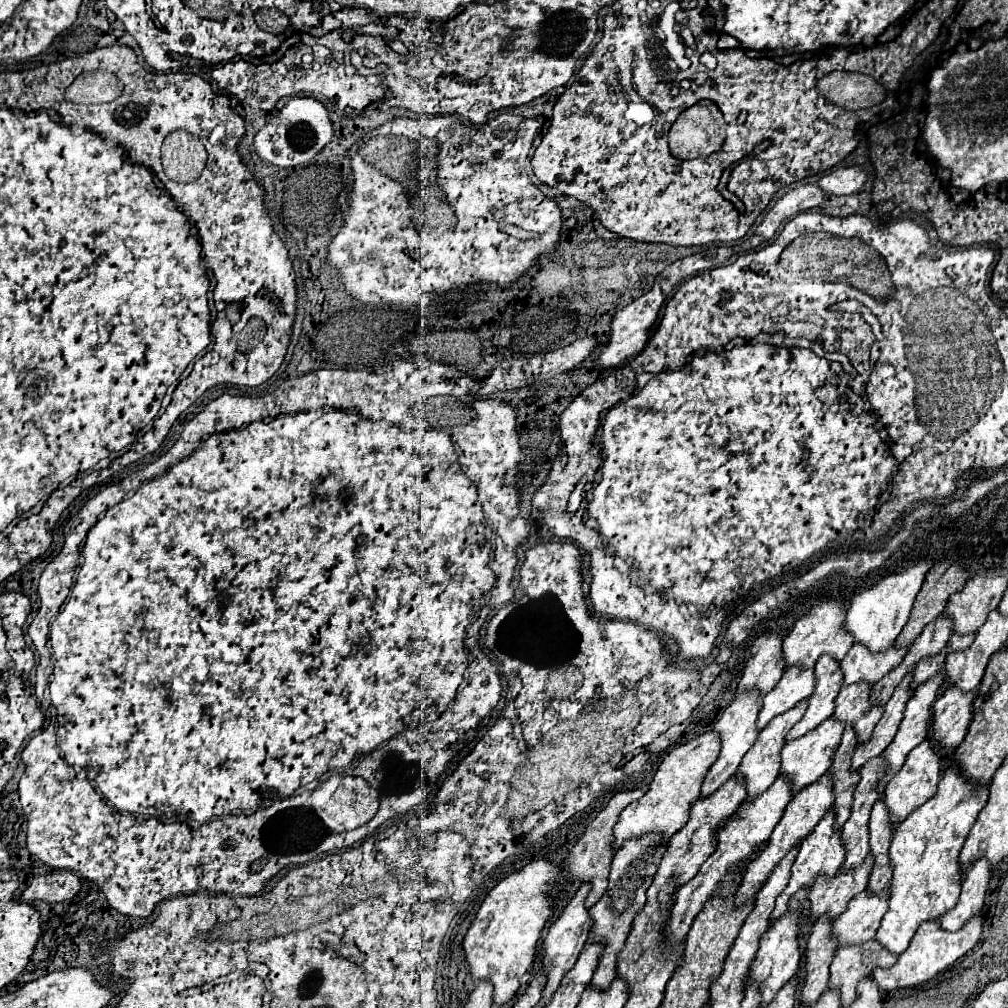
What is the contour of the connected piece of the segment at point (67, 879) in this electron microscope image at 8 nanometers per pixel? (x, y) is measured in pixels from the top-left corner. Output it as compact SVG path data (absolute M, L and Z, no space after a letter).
M49 872L35 876L21 900L45 900L45 902L65 902L71 900L81 888L79 876L73 872Z

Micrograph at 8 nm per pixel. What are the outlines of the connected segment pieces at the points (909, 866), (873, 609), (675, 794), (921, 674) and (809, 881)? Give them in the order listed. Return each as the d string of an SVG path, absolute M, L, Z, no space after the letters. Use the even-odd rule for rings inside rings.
M947 768L939 782L937 794L919 806L899 826L891 840L889 862L893 870L889 886L889 910L885 912L875 940L893 954L903 954L917 932L919 924L937 920L955 908L961 892L961 874L957 868L959 852L967 840L977 814L987 804L987 788L969 784L959 776L959 770Z
M921 562L921 564L909 566L899 574L889 574L889 576L881 578L873 588L857 594L847 608L843 630L849 632L855 642L867 646L869 652L873 652L873 654L891 648L895 638L899 636L901 628L909 620L915 596L921 590L921 584L923 584L929 568L931 568L931 562Z
M705 732L695 740L671 750L667 758L661 762L661 766L657 768L655 778L649 784L649 790L643 794L643 798L631 802L619 814L619 820L615 822L615 828L613 828L613 852L617 852L623 846L623 842L631 838L641 838L647 834L661 834L661 838L669 842L669 838L683 824L687 824L691 804L699 798L699 786L701 786L703 774L707 774L717 754L719 754L719 738L715 732Z
M947 650L939 652L937 656L925 658L923 662L919 662L919 666L915 666L915 676L913 676L913 682L911 682L911 692L913 692L919 684L927 682L929 678L933 678L935 674L939 674L939 672L943 670L943 666L945 666L945 656L947 656Z
M827 812L825 818L815 826L815 830L801 842L799 854L791 868L791 880L789 880L787 888L775 900L775 910L769 916L769 924L773 924L775 920L779 920L781 916L785 916L789 912L789 902L795 892L799 892L801 888L811 888L819 876L833 878L839 872L839 868L843 864L843 846L839 846L839 830L833 830L833 822L835 822L835 814Z

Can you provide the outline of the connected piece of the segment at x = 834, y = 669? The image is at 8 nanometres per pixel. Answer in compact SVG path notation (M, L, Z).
M823 656L815 664L815 690L807 698L807 710L805 716L795 724L789 734L785 736L785 742L791 742L795 738L805 736L807 732L815 730L821 722L825 722L835 708L835 698L841 690L843 672L839 670L839 664L831 656Z

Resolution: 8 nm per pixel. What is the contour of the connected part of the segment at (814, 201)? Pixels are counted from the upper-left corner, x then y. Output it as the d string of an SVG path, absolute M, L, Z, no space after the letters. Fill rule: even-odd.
M801 184L781 196L771 212L761 222L761 242L771 240L783 222L797 216L799 212L807 212L823 202L823 190L817 184Z

